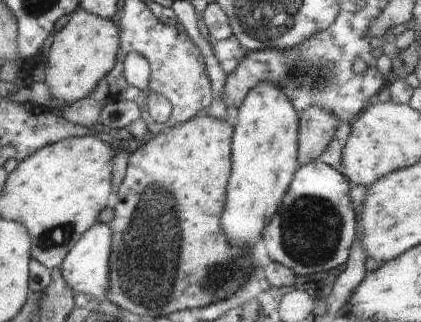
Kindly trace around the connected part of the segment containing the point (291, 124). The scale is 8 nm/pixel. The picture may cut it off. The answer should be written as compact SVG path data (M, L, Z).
M261 82L247 92L237 116L238 120L234 124L232 134L231 174L226 186L227 200L225 200L225 208L221 214L221 228L231 240L231 244L241 244L241 246L253 249L255 244L263 238L265 226L275 216L277 208L281 206L281 201L293 180L293 175L300 167L297 162L298 113L295 112L289 98L283 94L279 86L271 82Z

